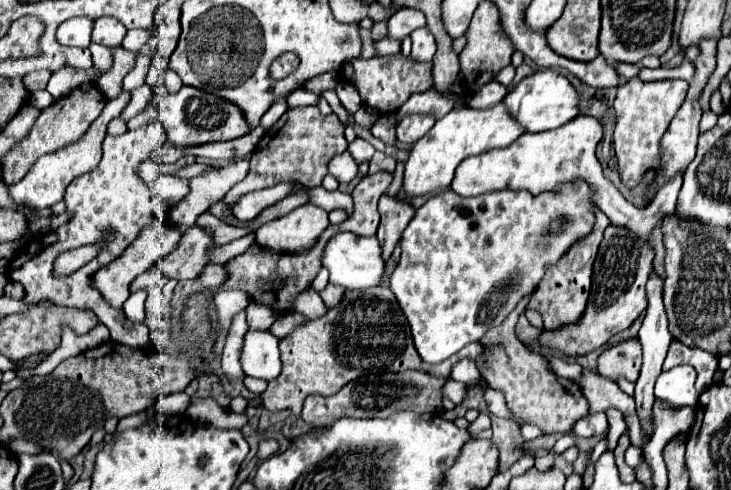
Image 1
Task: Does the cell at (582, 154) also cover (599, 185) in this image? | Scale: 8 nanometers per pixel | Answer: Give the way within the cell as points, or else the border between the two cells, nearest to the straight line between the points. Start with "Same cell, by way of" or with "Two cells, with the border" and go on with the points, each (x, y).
Same cell, by way of (591, 170)

